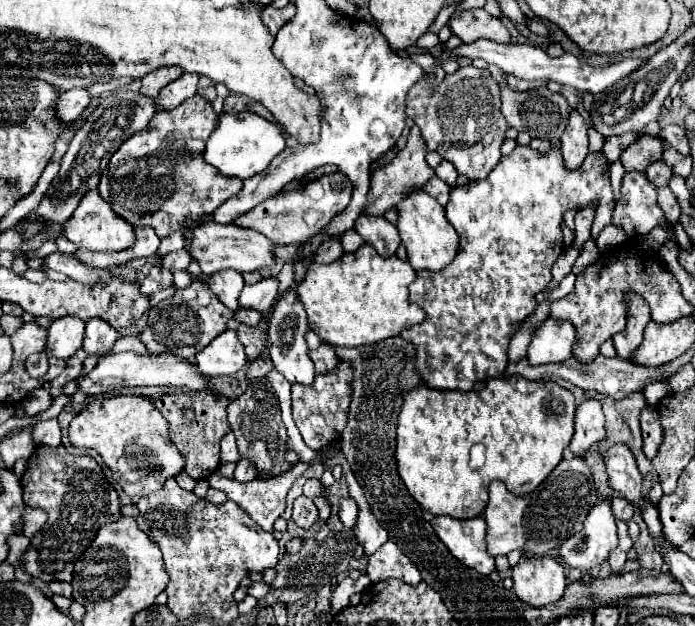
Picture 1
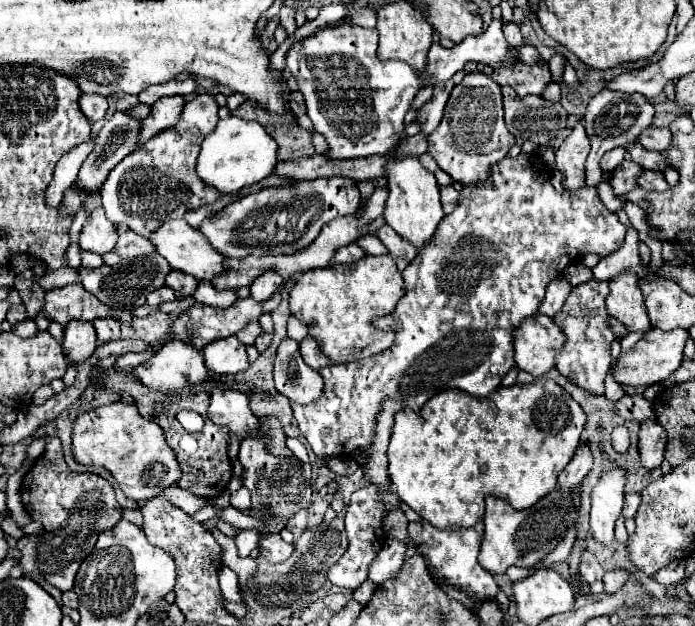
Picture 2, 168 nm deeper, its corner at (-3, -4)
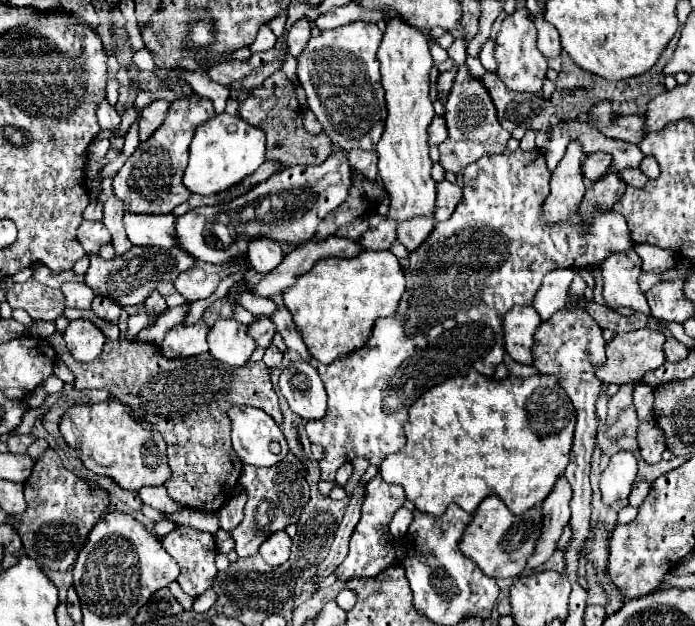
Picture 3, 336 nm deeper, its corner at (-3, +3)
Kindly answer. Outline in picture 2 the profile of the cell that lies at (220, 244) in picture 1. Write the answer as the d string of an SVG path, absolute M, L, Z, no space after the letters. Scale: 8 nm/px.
M176 219L176 221L164 223L148 239L156 247L156 251L170 263L172 269L178 269L178 271L184 271L188 275L194 275L198 281L212 279L214 275L220 275L224 271L224 257L220 253L216 253L210 247L210 243L206 241L206 237L198 229L192 229L184 219Z

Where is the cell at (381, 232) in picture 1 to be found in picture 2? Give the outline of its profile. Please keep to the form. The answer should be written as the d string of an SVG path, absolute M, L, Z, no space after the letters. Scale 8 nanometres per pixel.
M384 225L384 227L378 231L376 237L388 247L388 251L390 251L390 255L392 255L394 259L402 257L402 259L406 259L406 261L412 261L412 259L416 257L416 253L418 253L418 249L416 249L414 245L406 243L406 239L402 239L402 237L400 237L392 227L388 227L388 225Z

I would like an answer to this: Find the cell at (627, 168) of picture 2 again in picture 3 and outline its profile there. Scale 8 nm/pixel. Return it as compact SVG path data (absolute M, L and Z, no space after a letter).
M616 172L606 174L586 190L582 204L586 204L586 208L590 208L590 204L602 204L602 208L612 208L618 196L622 196L624 188L626 184L618 178Z

